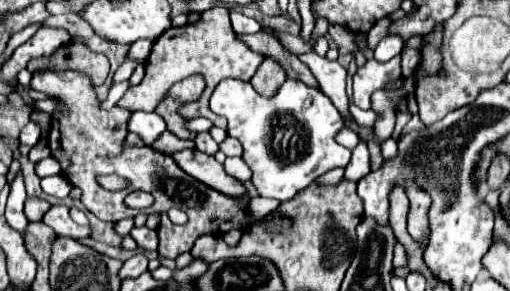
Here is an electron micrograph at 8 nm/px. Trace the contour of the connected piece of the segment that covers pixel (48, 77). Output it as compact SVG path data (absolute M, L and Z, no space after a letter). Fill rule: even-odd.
M38 70L32 74L30 88L36 92L46 94L48 98L56 100L58 104L68 108L68 114L54 112L52 114L52 130L48 136L50 152L52 158L56 158L62 166L62 176L66 176L74 186L82 190L82 204L100 220L118 224L120 220L134 216L134 210L126 210L122 200L126 198L126 192L132 190L144 190L154 196L154 204L148 210L150 214L160 214L160 226L158 226L158 236L160 236L160 246L158 254L176 258L182 252L190 252L194 240L206 232L214 232L210 228L210 222L216 220L218 210L236 210L236 214L242 214L242 220L246 226L250 222L246 220L246 208L248 208L248 196L242 200L224 196L206 184L194 180L188 176L170 154L156 152L148 146L142 148L128 148L126 146L126 124L130 118L128 108L112 106L110 110L100 108L100 100L96 96L92 80L84 72L74 72L74 70ZM96 174L118 174L122 178L130 180L130 186L122 192L108 192L96 182ZM178 208L184 210L188 216L188 222L184 226L172 224L168 218L168 210Z

